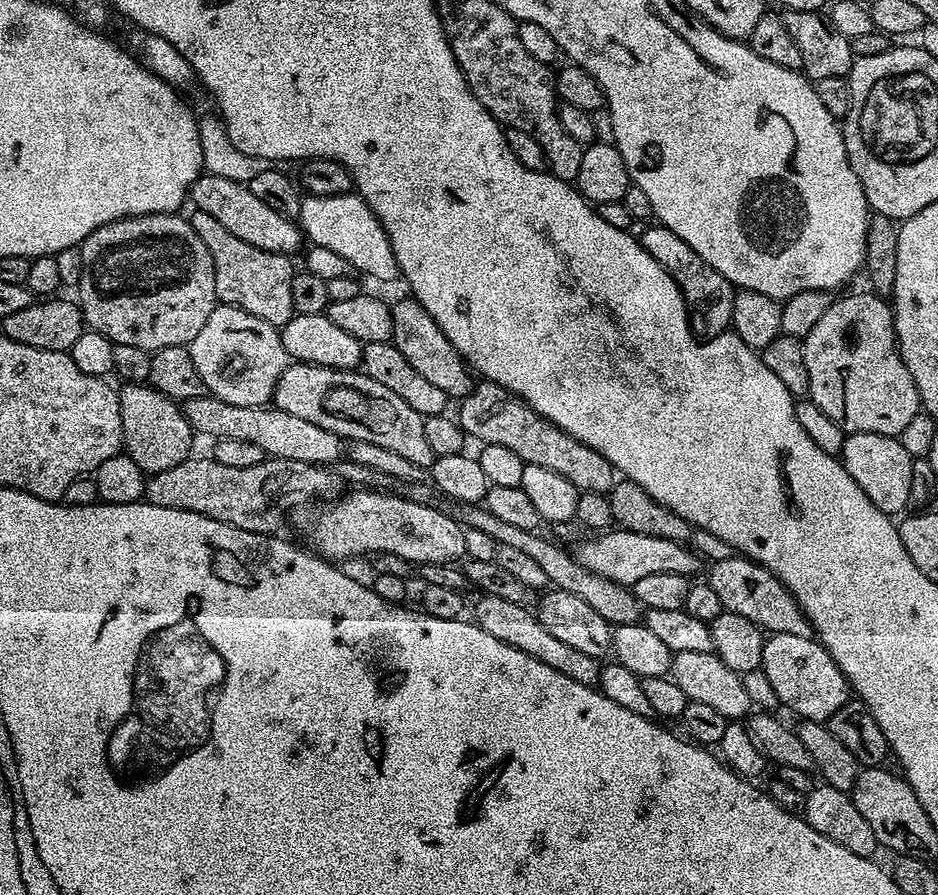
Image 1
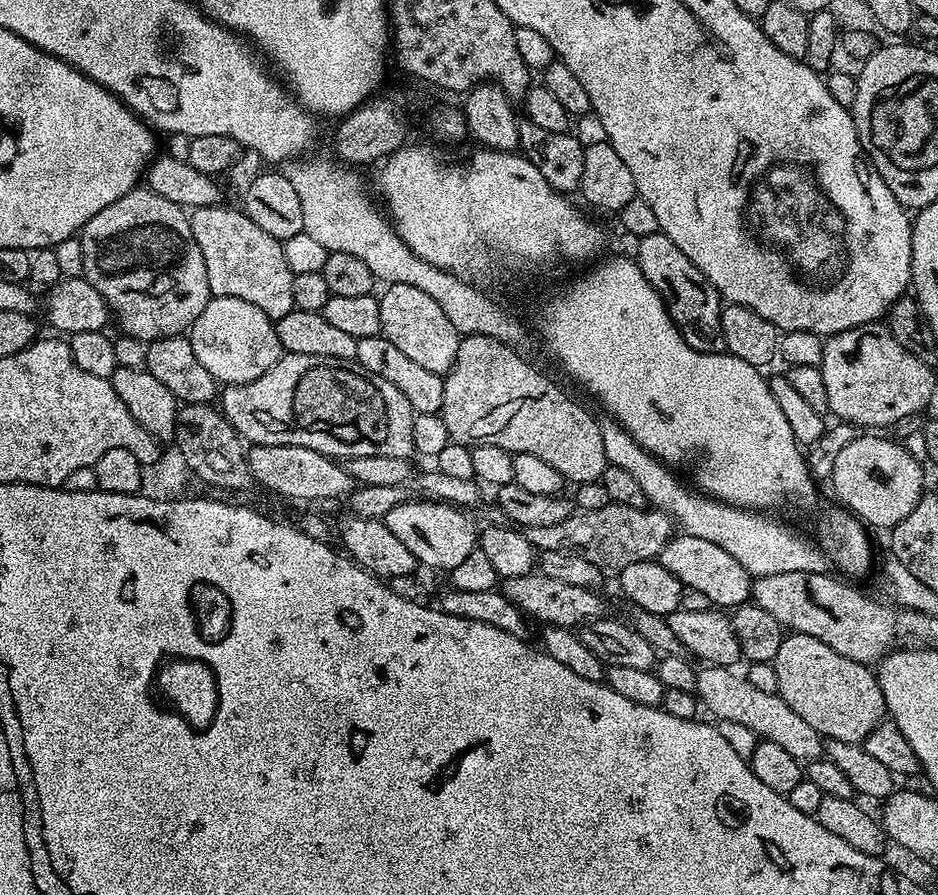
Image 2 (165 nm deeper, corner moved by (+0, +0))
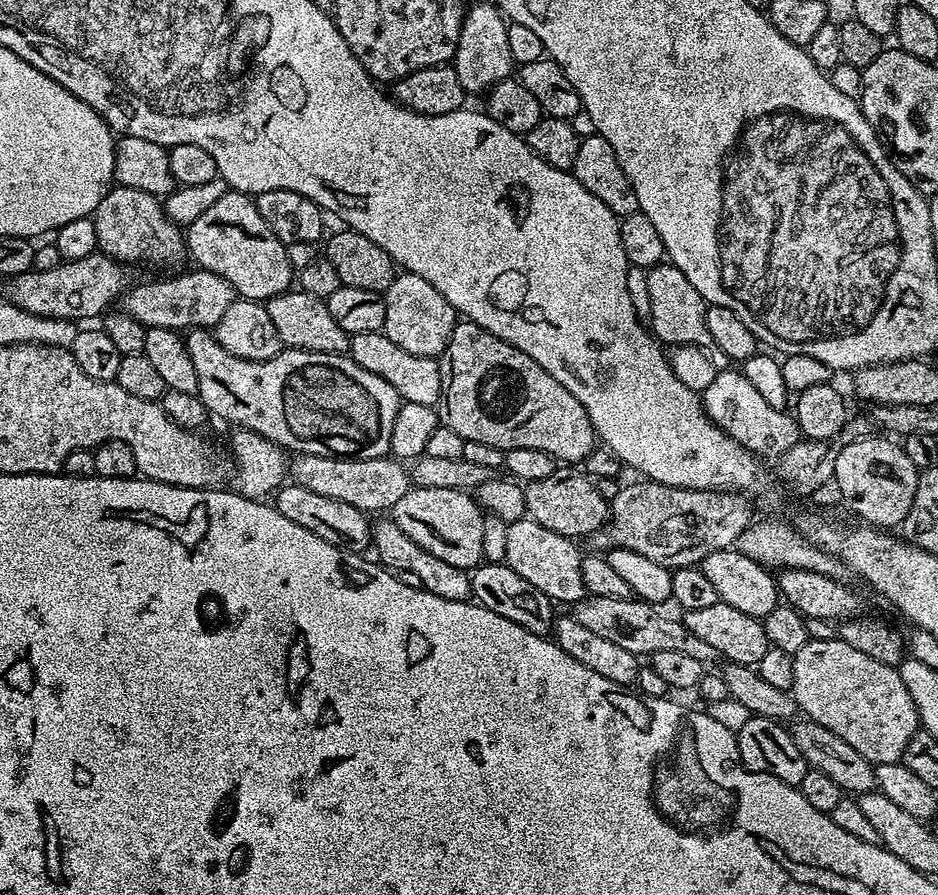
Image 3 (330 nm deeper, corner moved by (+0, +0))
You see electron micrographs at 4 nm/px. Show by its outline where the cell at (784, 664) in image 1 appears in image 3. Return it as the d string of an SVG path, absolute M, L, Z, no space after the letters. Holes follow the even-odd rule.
M809 638L793 656L794 682L791 694L796 700L796 707L807 719L818 722L818 726L826 726L826 730L838 734L842 742L854 746L862 758L872 765L898 764L904 759L906 746L910 746L910 738L921 731L920 715L914 706L914 698L910 698L910 690L906 690L906 682L902 682L899 671L893 665L878 662L878 658L870 658L870 654L862 654L862 650L854 650L846 641L816 640Z

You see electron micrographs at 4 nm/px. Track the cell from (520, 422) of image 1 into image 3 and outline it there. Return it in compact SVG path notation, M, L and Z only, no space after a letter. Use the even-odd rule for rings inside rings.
M461 319L450 334L450 342L443 356L439 357L442 374L442 394L438 405L438 416L443 427L454 430L464 441L480 442L483 445L507 450L509 448L525 448L526 450L542 450L550 454L564 466L583 465L584 459L598 446L598 437L590 422L590 414L530 354L522 354L510 342L490 334L482 326L471 320Z

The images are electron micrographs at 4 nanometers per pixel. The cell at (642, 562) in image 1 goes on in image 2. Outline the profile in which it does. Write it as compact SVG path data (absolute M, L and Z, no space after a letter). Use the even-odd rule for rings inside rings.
M676 534L660 551L658 559L662 566L666 566L666 570L670 570L670 574L674 574L674 578L678 578L678 582L684 584L685 588L693 588L699 590L701 594L706 594L706 598L710 598L710 602L717 609L735 610L741 604L749 603L753 577L749 576L746 570L742 570L741 564L731 554L726 554L726 550L714 546L714 542Z

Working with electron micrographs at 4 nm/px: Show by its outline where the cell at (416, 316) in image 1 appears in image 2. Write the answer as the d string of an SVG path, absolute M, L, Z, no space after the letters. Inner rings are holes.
M389 284L383 291L378 296L382 314L380 335L425 370L434 370L434 374L439 376L447 374L454 366L454 358L458 358L458 346L462 337L458 330L454 330L454 325L450 318L446 318L446 313L440 309L438 302L414 286Z

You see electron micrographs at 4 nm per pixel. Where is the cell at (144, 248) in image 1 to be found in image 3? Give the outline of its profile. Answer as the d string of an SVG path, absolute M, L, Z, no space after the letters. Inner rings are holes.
M113 186L102 198L94 213L94 230L98 230L98 249L111 260L131 264L176 264L186 256L186 236L181 225L164 213L161 197Z

